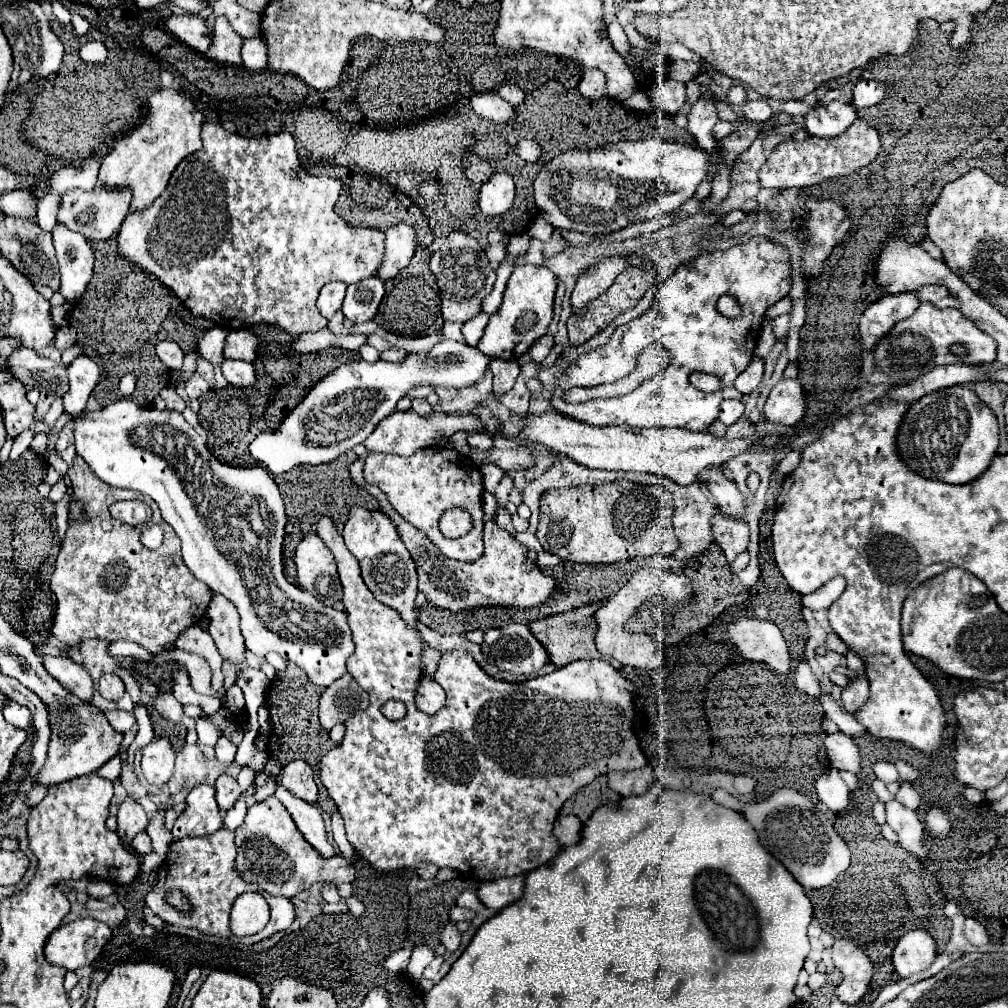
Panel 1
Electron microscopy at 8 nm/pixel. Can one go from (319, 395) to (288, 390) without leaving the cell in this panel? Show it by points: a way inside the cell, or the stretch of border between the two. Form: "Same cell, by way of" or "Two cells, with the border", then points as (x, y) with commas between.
Two cells, with the border (290, 411), (296, 408), (300, 404), (301, 399), (304, 399), (304, 396), (309, 392), (309, 389), (324, 377)

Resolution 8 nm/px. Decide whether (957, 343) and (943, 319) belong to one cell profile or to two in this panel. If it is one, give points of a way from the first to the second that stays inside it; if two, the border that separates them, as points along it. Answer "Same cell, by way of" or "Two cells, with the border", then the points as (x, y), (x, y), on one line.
Same cell, by way of (953, 329)

